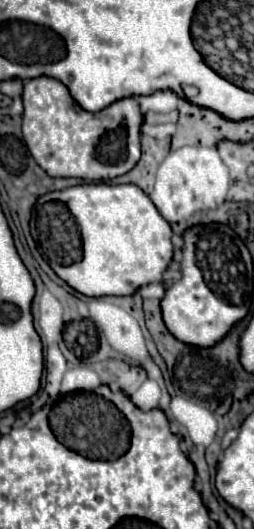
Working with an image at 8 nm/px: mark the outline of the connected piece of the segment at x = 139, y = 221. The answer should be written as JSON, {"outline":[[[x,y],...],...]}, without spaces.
{"outline":[[[83,183],[47,193],[35,205],[35,237],[47,243],[45,255],[51,269],[75,291],[87,297],[133,295],[149,283],[163,283],[163,273],[173,259],[171,225],[155,209],[153,201],[133,184]]]}

